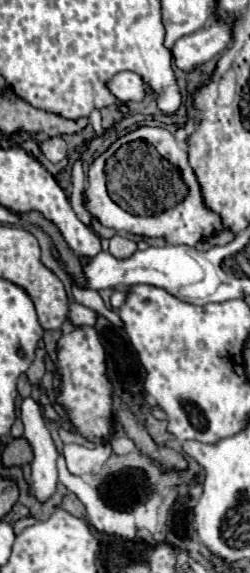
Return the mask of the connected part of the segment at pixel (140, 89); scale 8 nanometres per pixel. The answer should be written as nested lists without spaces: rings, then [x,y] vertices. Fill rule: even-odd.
[[[119,72],[107,82],[109,92],[119,102],[139,102],[145,96],[145,84],[135,72]]]

